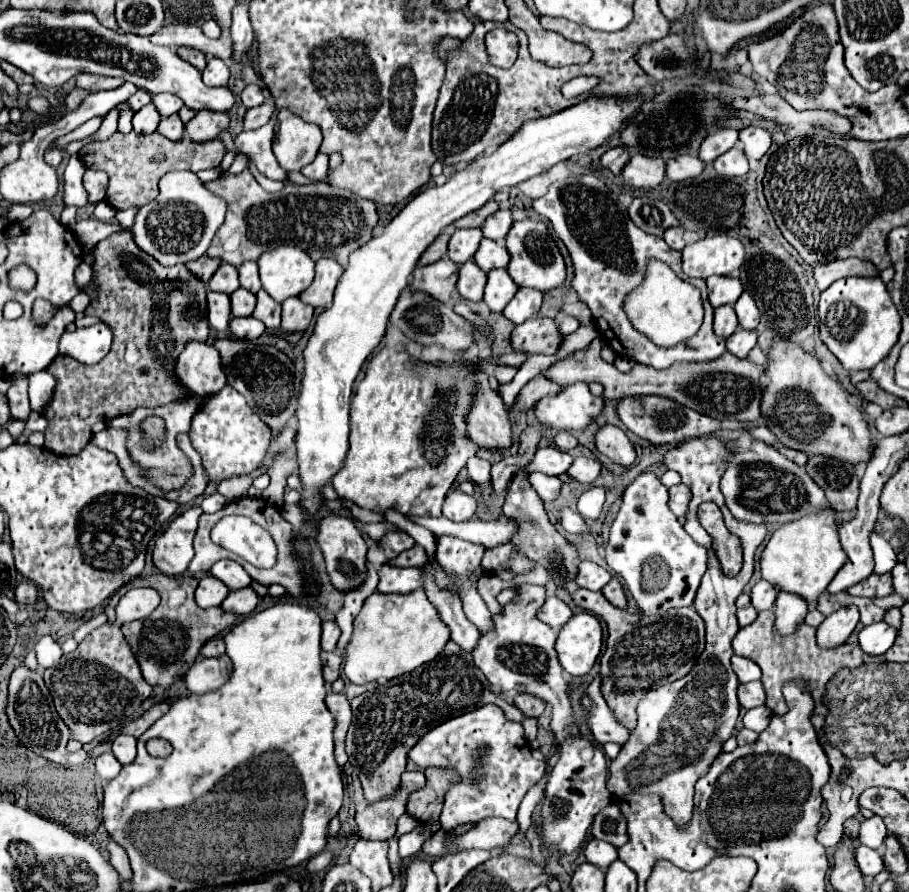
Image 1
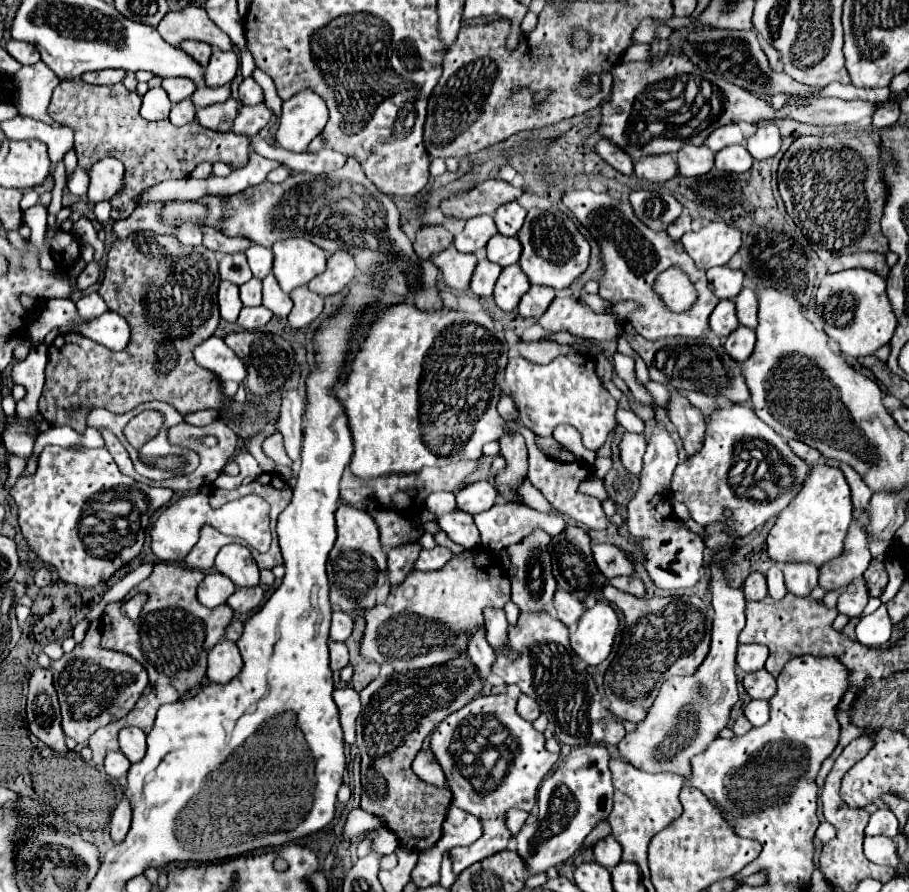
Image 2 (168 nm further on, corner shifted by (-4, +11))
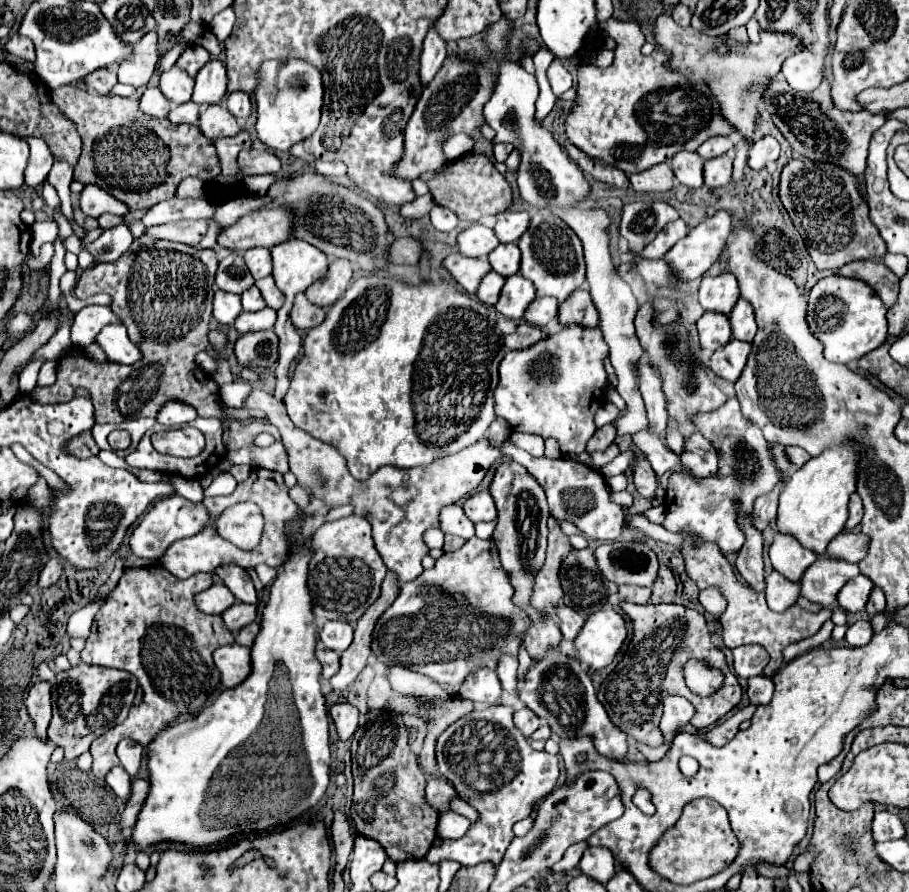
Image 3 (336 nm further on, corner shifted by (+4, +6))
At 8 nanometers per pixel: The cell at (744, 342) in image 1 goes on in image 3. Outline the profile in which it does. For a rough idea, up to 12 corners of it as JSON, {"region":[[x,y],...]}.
{"region":[[732,338],[712,354],[716,376],[736,382],[750,354],[748,342]]}

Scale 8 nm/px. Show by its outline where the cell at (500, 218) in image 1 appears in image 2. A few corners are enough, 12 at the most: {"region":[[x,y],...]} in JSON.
{"region":[[516,201],[494,213],[502,235],[514,237],[524,223],[526,209]]}

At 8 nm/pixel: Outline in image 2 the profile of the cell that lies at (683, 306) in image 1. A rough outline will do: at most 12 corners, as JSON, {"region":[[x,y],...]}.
{"region":[[680,267],[654,281],[654,293],[672,313],[696,303],[696,289]]}

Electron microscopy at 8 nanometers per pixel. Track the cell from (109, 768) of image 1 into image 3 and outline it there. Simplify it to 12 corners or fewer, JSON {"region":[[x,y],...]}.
{"region":[[122,766],[106,776],[106,784],[128,802],[132,776]]}

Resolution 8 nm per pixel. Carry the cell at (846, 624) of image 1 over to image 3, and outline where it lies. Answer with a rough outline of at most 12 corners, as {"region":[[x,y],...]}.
{"region":[[858,574],[838,594],[838,606],[864,610],[874,582]]}

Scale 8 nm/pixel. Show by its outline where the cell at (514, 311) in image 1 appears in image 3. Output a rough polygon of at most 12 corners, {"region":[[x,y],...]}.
{"region":[[536,298],[524,320],[542,328],[558,316],[556,298]]}

